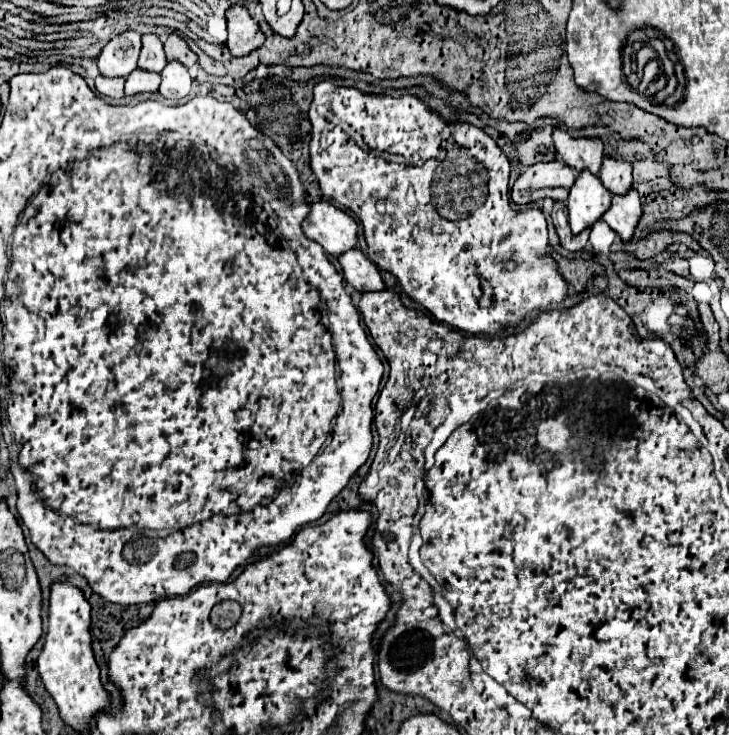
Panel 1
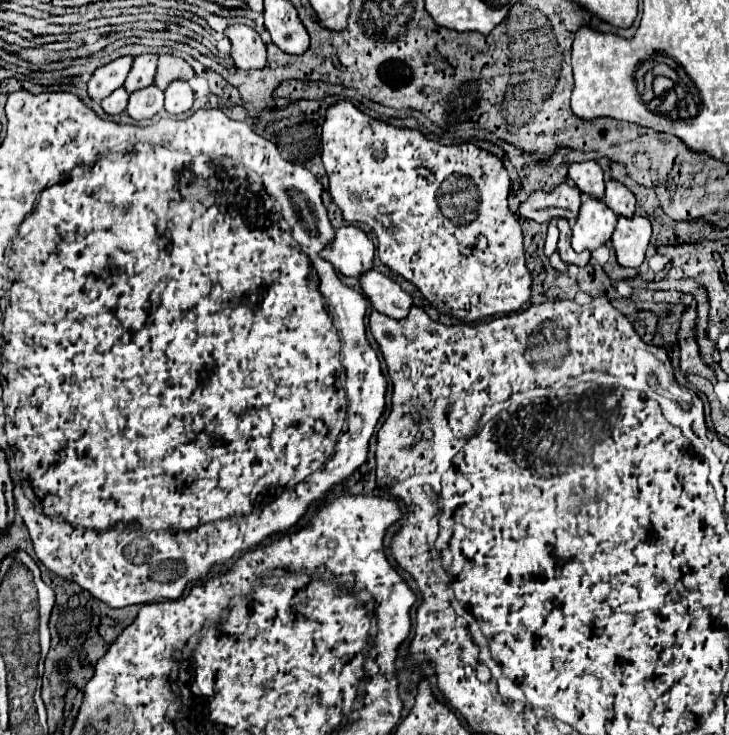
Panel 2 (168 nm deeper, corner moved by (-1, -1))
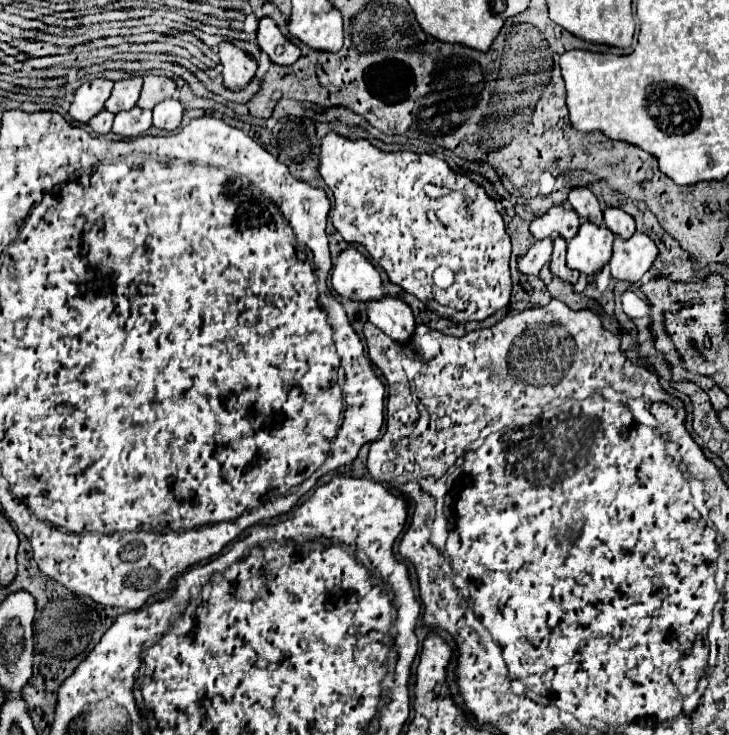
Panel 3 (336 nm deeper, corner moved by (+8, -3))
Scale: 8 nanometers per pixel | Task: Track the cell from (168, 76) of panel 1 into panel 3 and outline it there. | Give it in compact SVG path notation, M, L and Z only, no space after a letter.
M175 98L161 100L157 108L153 108L153 124L157 128L175 130L181 124L181 116L183 116L183 106Z

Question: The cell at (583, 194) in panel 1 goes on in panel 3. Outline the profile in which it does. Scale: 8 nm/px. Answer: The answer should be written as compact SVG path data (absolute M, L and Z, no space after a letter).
M581 220L579 232L567 240L567 264L573 270L583 274L599 272L611 256L611 244L615 234L605 228L605 224L597 226L589 220Z

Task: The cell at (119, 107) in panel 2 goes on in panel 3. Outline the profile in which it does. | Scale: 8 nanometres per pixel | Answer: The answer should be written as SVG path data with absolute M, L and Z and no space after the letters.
M101 110L99 114L95 114L91 120L89 120L89 126L99 132L99 134L107 134L111 132L111 124L113 124L113 114L109 110Z

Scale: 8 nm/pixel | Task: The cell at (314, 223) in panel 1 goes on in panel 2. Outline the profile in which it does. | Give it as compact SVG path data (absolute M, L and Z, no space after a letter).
M344 226L336 230L334 242L322 250L322 258L340 274L360 278L374 268L374 244L360 228Z

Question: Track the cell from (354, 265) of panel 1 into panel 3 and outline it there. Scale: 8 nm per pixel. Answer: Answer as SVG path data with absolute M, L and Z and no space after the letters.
M383 296L381 300L365 302L369 322L387 332L397 342L409 342L415 330L415 318L411 308L395 296Z

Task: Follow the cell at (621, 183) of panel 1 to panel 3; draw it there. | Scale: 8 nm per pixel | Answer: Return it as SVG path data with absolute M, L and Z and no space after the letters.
M605 206L603 220L605 220L605 226L613 234L619 234L621 238L629 238L635 232L635 220L625 210L621 210L617 206Z

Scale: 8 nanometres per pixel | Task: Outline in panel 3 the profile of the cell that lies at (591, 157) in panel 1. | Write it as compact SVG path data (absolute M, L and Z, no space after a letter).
M573 186L569 190L569 204L573 206L573 210L581 216L587 218L595 224L603 224L603 210L601 204L597 200L597 196L591 192L589 186Z

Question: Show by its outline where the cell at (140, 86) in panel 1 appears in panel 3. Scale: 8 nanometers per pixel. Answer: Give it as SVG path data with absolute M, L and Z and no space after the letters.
M133 106L131 110L117 112L115 122L113 122L113 132L119 138L133 138L143 132L147 132L151 126L151 110Z

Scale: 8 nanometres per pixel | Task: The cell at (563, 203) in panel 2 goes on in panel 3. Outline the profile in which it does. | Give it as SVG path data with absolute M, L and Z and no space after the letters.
M553 206L549 208L545 214L533 218L529 222L529 232L541 240L547 236L561 236L561 238L573 238L573 234L577 234L579 228L579 216L577 212L573 212L573 208L565 208L561 206Z

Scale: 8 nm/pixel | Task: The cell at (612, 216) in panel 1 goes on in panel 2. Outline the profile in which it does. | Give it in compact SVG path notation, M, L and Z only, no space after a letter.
M644 216L618 218L618 226L612 236L612 246L618 264L628 268L638 268L646 258L650 236L652 236L652 228L648 218Z

